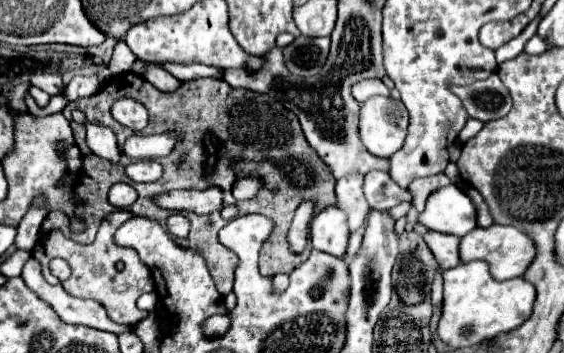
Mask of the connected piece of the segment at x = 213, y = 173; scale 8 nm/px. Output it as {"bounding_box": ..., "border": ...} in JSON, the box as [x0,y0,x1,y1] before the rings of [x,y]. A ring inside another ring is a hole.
{"bounding_box":[42,72,336,276],"border":[[[124,72],[124,74],[112,76],[104,84],[104,88],[98,90],[92,98],[82,98],[82,100],[76,100],[76,102],[68,104],[62,110],[62,114],[72,124],[76,146],[82,150],[82,156],[84,156],[84,168],[78,176],[78,188],[76,188],[76,194],[86,204],[84,212],[76,214],[76,218],[84,222],[84,230],[74,232],[70,228],[70,220],[68,220],[66,214],[52,212],[42,224],[44,232],[60,228],[74,242],[90,244],[95,240],[98,224],[104,218],[104,214],[110,214],[110,212],[116,210],[108,202],[108,190],[110,190],[112,184],[120,182],[120,176],[124,174],[124,164],[126,162],[130,164],[132,160],[122,156],[120,164],[110,164],[114,168],[114,178],[102,178],[102,158],[92,154],[92,150],[86,146],[86,138],[84,138],[86,136],[86,126],[74,122],[72,112],[80,110],[80,112],[84,112],[88,122],[104,124],[104,126],[112,128],[114,134],[118,136],[118,146],[122,148],[124,140],[132,134],[132,130],[118,124],[110,114],[112,102],[116,98],[122,98],[122,96],[132,96],[148,108],[150,122],[140,134],[158,134],[158,132],[166,132],[166,130],[172,130],[172,128],[184,128],[184,136],[176,144],[172,154],[166,156],[166,158],[158,158],[158,162],[164,168],[162,178],[156,180],[156,182],[150,182],[150,184],[130,182],[138,192],[138,200],[128,208],[128,212],[132,212],[134,216],[154,218],[158,222],[166,222],[166,218],[174,212],[156,206],[152,202],[152,196],[160,196],[160,194],[170,192],[170,190],[184,190],[184,188],[188,188],[188,190],[206,190],[206,188],[218,186],[224,192],[222,206],[236,206],[238,216],[242,216],[242,214],[262,214],[262,216],[268,216],[274,222],[272,234],[262,244],[262,252],[260,252],[260,272],[264,276],[274,276],[278,272],[290,274],[290,268],[296,268],[298,264],[302,264],[302,260],[310,252],[310,244],[304,252],[294,254],[290,250],[288,236],[286,236],[288,230],[290,230],[294,212],[300,206],[300,202],[304,202],[304,200],[314,200],[316,210],[334,206],[334,200],[336,200],[334,184],[336,184],[336,180],[334,180],[332,172],[326,168],[326,164],[322,164],[322,160],[318,160],[318,154],[306,144],[306,138],[302,134],[300,122],[294,116],[294,112],[286,110],[278,100],[274,100],[266,94],[254,92],[250,88],[232,88],[222,78],[186,80],[186,82],[180,84],[178,90],[162,92],[156,86],[152,86],[146,78],[142,78],[134,72]],[[242,174],[258,174],[258,176],[264,178],[264,188],[260,190],[260,194],[254,200],[236,202],[230,194],[232,182],[236,180],[236,176],[242,176]]]}

